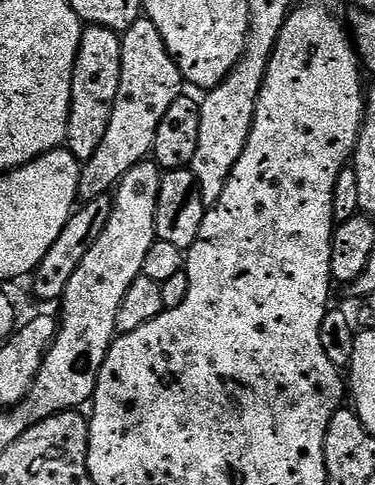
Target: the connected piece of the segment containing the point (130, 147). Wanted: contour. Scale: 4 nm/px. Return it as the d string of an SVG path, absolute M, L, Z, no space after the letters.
M147 19L136 21L120 38L122 73L114 110L107 125L107 133L89 161L81 166L79 197L82 202L94 201L112 194L120 185L123 175L153 152L155 131L167 115L167 107L182 96L183 78L175 59L163 43L163 35Z

